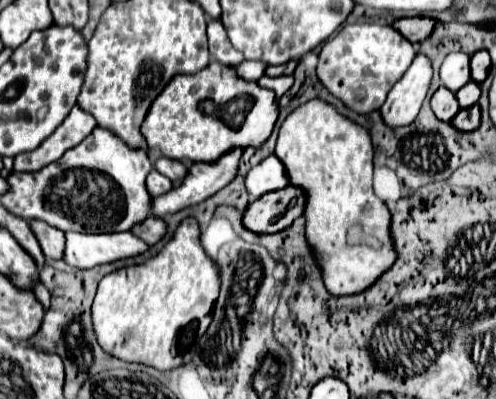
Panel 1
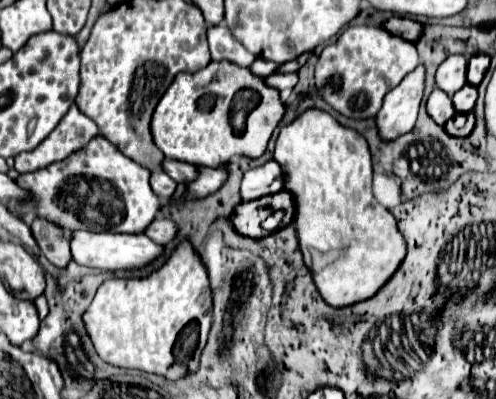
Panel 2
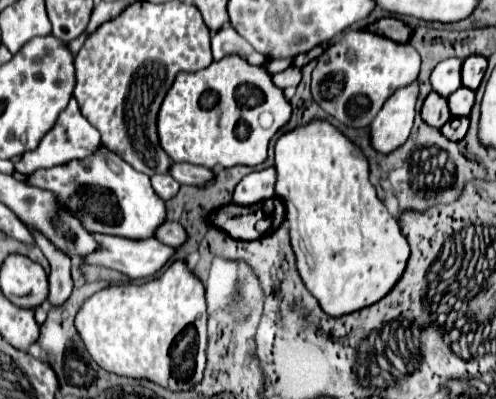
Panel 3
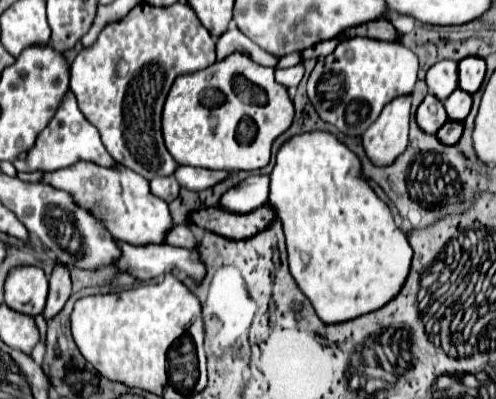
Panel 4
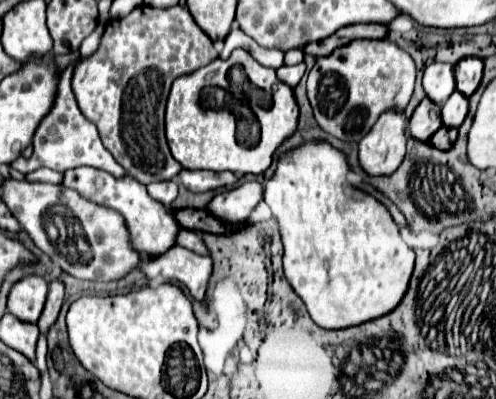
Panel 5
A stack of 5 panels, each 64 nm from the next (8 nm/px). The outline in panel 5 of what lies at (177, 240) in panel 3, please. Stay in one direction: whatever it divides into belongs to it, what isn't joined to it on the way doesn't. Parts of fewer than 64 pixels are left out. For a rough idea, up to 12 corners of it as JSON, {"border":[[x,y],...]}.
{"border":[[180,230],[178,244],[208,254],[202,238],[192,230]]}

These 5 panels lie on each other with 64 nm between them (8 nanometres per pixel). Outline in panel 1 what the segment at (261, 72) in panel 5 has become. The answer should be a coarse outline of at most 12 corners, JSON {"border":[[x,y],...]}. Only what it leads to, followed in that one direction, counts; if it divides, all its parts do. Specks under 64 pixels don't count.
{"border":[[214,60],[174,80],[142,124],[166,158],[260,148],[278,100]]}

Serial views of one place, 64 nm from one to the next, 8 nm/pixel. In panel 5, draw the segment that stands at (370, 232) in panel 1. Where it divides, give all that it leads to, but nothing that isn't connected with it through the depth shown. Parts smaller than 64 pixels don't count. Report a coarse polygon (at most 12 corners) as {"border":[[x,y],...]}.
{"border":[[306,142],[264,200],[310,318],[342,330],[390,314],[414,250]]}

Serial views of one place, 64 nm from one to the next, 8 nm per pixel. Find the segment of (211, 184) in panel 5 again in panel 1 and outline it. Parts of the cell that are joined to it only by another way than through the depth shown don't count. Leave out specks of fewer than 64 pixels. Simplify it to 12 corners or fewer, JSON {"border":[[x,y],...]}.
{"border":[[158,158],[154,168],[172,182],[188,174],[186,164]]}

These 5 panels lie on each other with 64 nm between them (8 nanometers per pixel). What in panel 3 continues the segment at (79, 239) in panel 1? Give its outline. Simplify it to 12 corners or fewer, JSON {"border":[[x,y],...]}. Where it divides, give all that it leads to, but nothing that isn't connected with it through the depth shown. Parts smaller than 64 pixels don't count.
{"border":[[96,234],[84,262],[132,280],[156,274],[174,248],[156,238]]}

